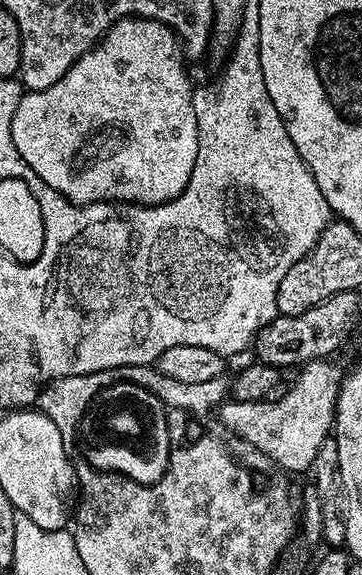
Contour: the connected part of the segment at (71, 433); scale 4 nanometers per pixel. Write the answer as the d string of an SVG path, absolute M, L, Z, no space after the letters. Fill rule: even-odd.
M146 365L143 367L116 367L99 373L52 379L50 383L41 388L36 406L44 418L55 421L55 429L63 437L63 445L69 449L73 447L76 439L78 442L79 428L82 426L87 412L94 406L94 404L92 405L93 398L96 400L103 388L119 382L139 385L139 389L147 389L151 393L155 393L155 397L159 397L159 401L163 401L166 409L173 410L174 407L175 410L186 411L189 415L212 416L216 412L217 406L226 402L231 395L231 383L225 375L215 377L211 381L183 385L183 381L175 381L175 377L167 377L167 373L157 370L156 366ZM77 426L79 426L78 431Z

